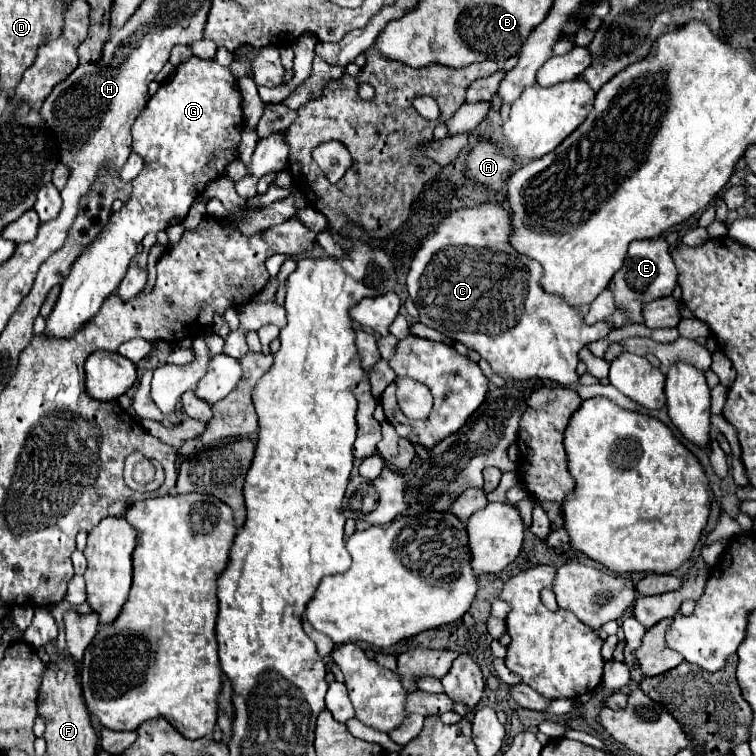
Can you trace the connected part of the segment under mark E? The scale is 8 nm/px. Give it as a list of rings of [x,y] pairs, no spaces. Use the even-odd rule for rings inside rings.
[[[651,238],[651,240],[633,240],[629,244],[627,258],[623,266],[611,278],[607,288],[613,292],[615,306],[621,308],[633,324],[641,324],[643,304],[663,298],[663,296],[671,296],[675,286],[677,286],[677,272],[675,272],[673,258],[669,254],[669,246],[663,238]]]

